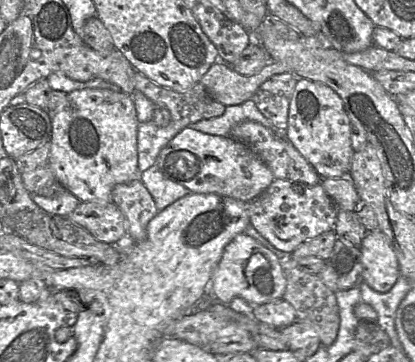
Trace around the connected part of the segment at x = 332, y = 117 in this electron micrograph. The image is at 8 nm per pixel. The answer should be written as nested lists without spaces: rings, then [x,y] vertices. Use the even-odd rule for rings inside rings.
[[[299,78],[289,104],[285,137],[322,179],[349,175],[355,153],[351,145],[351,132],[352,124],[340,96],[325,84]]]

